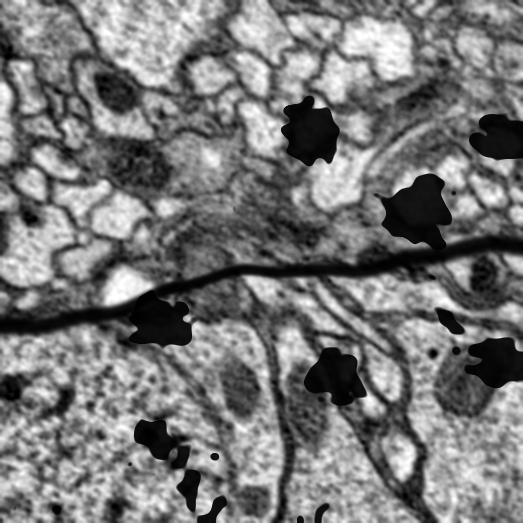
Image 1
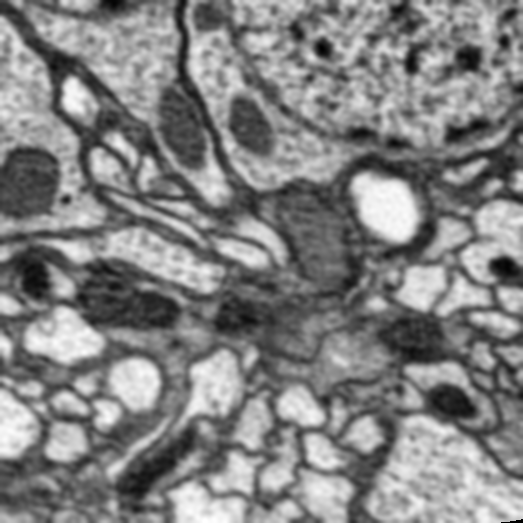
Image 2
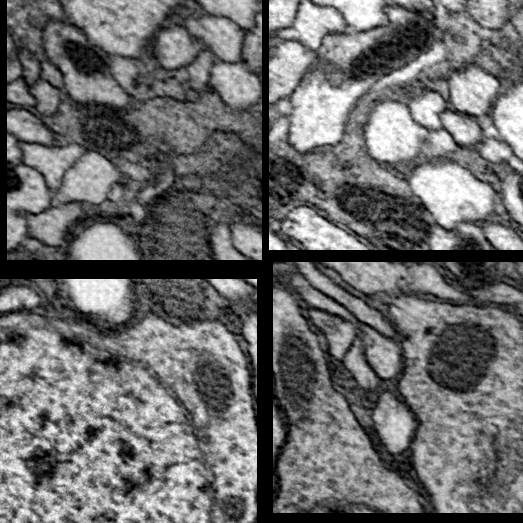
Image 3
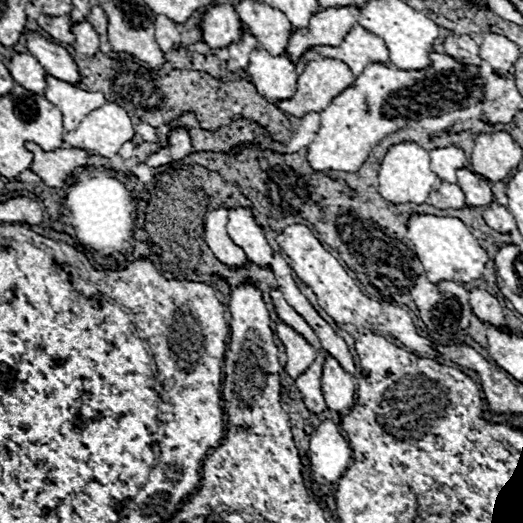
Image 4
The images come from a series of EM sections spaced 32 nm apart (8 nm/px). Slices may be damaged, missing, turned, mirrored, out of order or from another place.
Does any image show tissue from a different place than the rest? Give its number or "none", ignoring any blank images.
none

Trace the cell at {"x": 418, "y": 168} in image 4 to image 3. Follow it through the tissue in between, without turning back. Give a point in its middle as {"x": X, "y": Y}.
{"x": 391, "y": 134}

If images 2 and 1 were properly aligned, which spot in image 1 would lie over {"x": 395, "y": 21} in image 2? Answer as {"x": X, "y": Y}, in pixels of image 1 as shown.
{"x": 71, "y": 443}

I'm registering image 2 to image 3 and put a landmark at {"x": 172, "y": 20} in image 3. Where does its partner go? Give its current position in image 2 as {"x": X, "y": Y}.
{"x": 378, "y": 459}

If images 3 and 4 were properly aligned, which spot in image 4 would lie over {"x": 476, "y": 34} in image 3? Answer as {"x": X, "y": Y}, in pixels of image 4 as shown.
{"x": 515, "y": 105}

